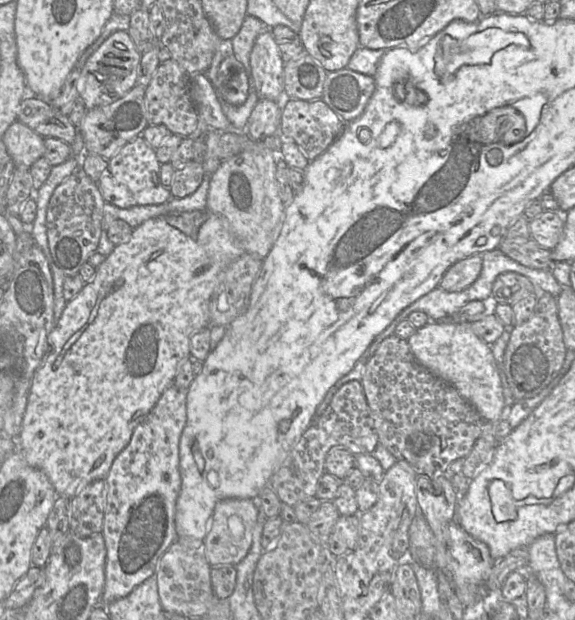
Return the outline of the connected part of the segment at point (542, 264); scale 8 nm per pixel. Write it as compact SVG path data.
M504 236L498 249L512 260L529 268L552 272L556 264L552 259L551 251L540 246L532 238L522 243L515 243Z

